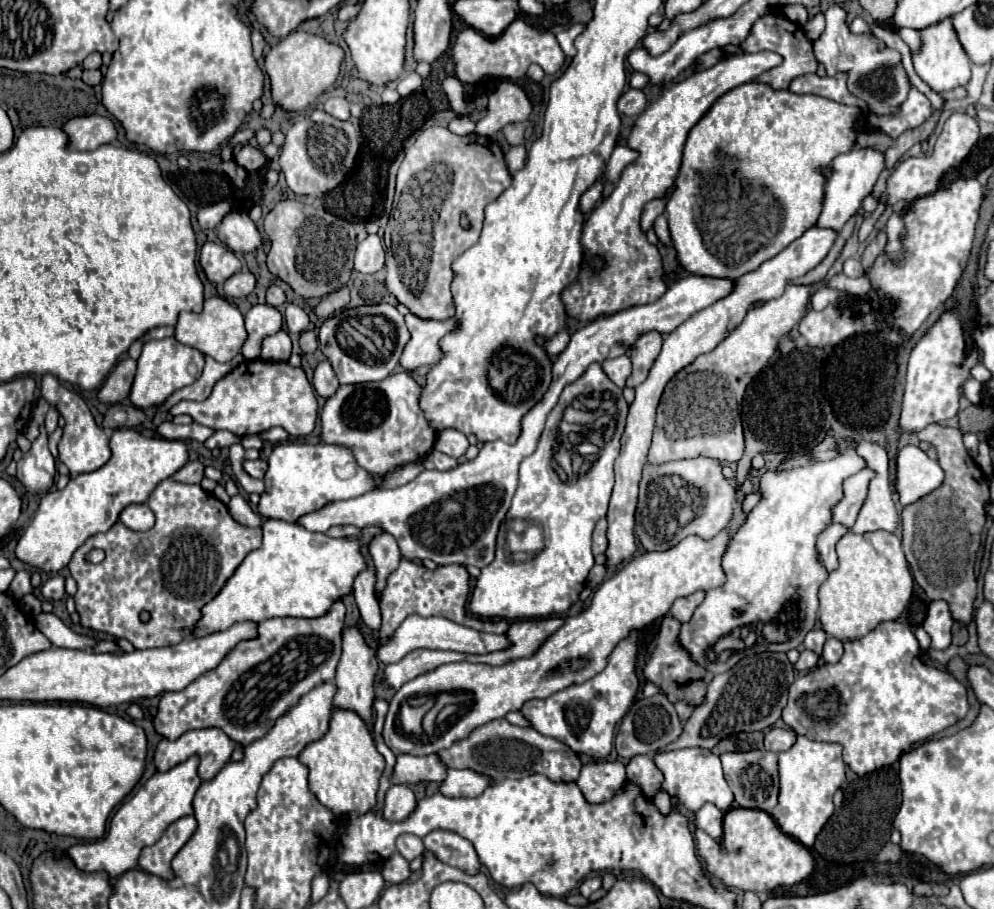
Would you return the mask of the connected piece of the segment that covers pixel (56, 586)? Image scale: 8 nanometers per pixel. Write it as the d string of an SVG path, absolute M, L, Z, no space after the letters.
M54 575L50 577L42 587L40 587L40 595L48 601L60 601L64 597L64 577L62 575Z

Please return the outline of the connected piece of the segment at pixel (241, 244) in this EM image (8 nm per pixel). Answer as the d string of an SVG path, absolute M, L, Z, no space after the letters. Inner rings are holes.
M232 211L218 225L220 241L234 253L250 253L262 247L262 237L246 213Z

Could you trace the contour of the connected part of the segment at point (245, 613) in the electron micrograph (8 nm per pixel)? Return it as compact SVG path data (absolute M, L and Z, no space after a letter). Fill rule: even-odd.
M268 519L262 525L264 529L264 543L260 549L252 551L246 555L246 559L236 567L232 577L224 583L220 593L202 607L200 619L196 621L190 637L204 637L216 631L226 631L234 623L244 623L252 621L258 623L260 619L270 619L270 617L320 617L324 615L334 599L342 599L346 593L352 591L352 581L354 577L366 569L366 563L360 555L360 545L368 545L370 539L382 529L378 527L366 527L362 529L362 535L358 539L332 539L324 533L312 533L300 527L298 523L288 523L280 519Z

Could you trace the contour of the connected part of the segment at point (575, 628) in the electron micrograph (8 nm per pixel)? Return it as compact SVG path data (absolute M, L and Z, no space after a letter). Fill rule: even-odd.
M720 531L712 539L702 539L698 535L690 535L682 539L678 545L666 551L650 551L634 557L628 565L624 565L618 573L610 575L594 593L592 603L586 611L576 617L566 617L566 623L560 631L552 633L544 645L528 659L516 659L498 667L480 665L480 663L448 663L434 671L414 677L404 683L390 701L390 709L386 715L386 723L382 729L384 743L392 749L394 755L410 753L410 755L430 755L442 749L452 747L456 741L466 739L476 727L482 727L494 719L506 717L510 711L520 711L522 705L530 699L546 699L556 691L562 691L570 685L580 685L584 679L600 673L612 649L624 639L630 629L642 629L644 625L664 617L674 599L686 597L698 589L720 587L726 579L722 569L722 555L730 543L730 531ZM554 667L562 667L560 673L552 673ZM470 691L472 703L466 713L458 717L458 729L448 729L448 733L438 733L436 737L428 737L426 733L414 735L406 733L400 725L400 705L412 697L420 695L438 695L438 693L458 693Z

